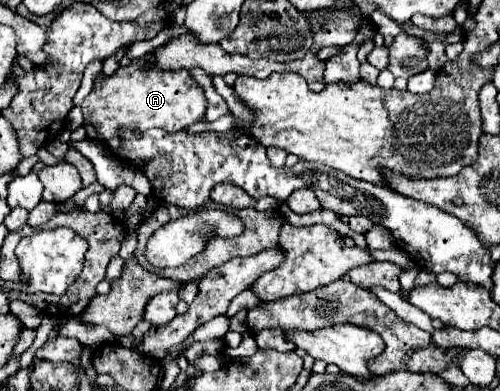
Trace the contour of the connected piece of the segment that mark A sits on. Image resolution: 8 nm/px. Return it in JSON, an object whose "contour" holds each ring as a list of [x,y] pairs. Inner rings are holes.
{"contour":[[[150,54],[130,60],[128,66],[120,66],[112,76],[98,74],[94,78],[94,88],[80,106],[84,112],[86,136],[90,140],[98,140],[116,150],[120,148],[120,128],[140,132],[162,128],[172,134],[204,118],[208,102],[202,88],[192,80],[190,72],[156,72],[154,68],[140,68],[148,56]]]}

